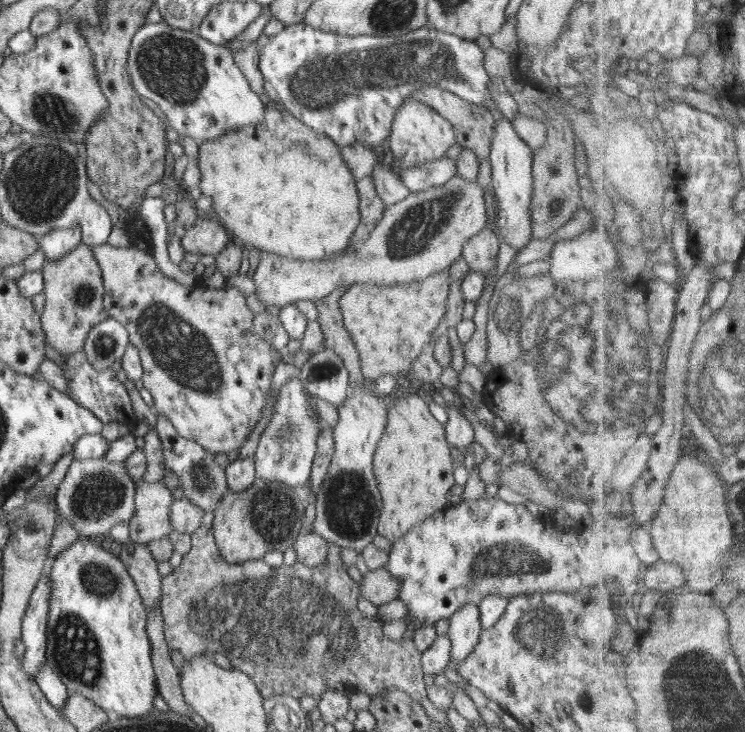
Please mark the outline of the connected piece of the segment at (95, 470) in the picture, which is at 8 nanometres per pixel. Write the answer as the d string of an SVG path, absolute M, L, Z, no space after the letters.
M108 458L74 459L55 494L57 510L82 537L103 540L108 538L110 529L116 524L131 520L137 485L138 482L132 481L126 473L126 460L110 463Z

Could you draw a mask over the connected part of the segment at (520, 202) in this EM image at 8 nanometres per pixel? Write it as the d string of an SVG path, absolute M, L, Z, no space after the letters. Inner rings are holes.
M500 116L499 119L496 119L496 124L493 128L493 135L491 138L490 145L490 162L491 162L491 183L494 188L494 194L498 198L499 202L499 216L498 219L498 233L494 231L499 240L504 240L504 242L510 244L511 248L517 250L517 253L526 248L526 245L532 239L532 221L531 221L531 200L533 195L533 153L532 150L521 138L518 136L518 133L514 130L512 120L506 119L503 116Z

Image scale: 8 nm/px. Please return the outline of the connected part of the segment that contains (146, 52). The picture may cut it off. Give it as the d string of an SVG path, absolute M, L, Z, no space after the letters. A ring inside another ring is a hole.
M164 21L145 23L131 40L127 67L136 93L154 101L168 119L170 126L182 137L190 136L198 144L221 137L227 130L261 126L266 107L255 94L235 63L234 52L226 46L217 46L189 31L176 30Z

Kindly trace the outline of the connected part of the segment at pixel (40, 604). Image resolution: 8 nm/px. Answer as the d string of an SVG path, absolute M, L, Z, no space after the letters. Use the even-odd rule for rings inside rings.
M46 572L38 580L30 597L21 622L21 640L25 646L21 661L23 671L32 679L47 664L47 618L50 610L49 600L54 587L50 585L50 576Z

